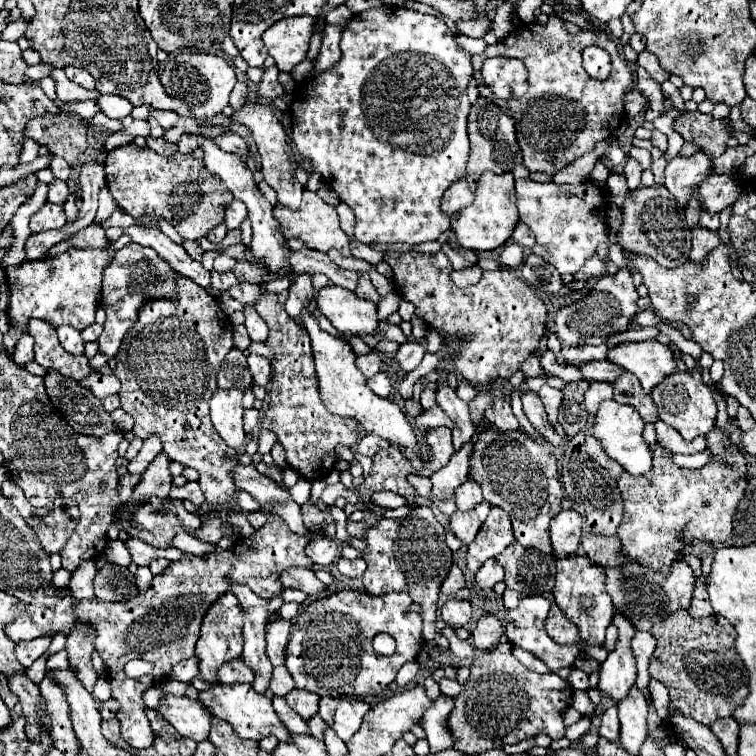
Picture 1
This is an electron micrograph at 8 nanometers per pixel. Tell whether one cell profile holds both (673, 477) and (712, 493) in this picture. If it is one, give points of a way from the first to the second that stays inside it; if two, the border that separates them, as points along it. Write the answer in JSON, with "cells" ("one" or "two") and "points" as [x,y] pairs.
{"cells":"one","points":[[692,491]]}

